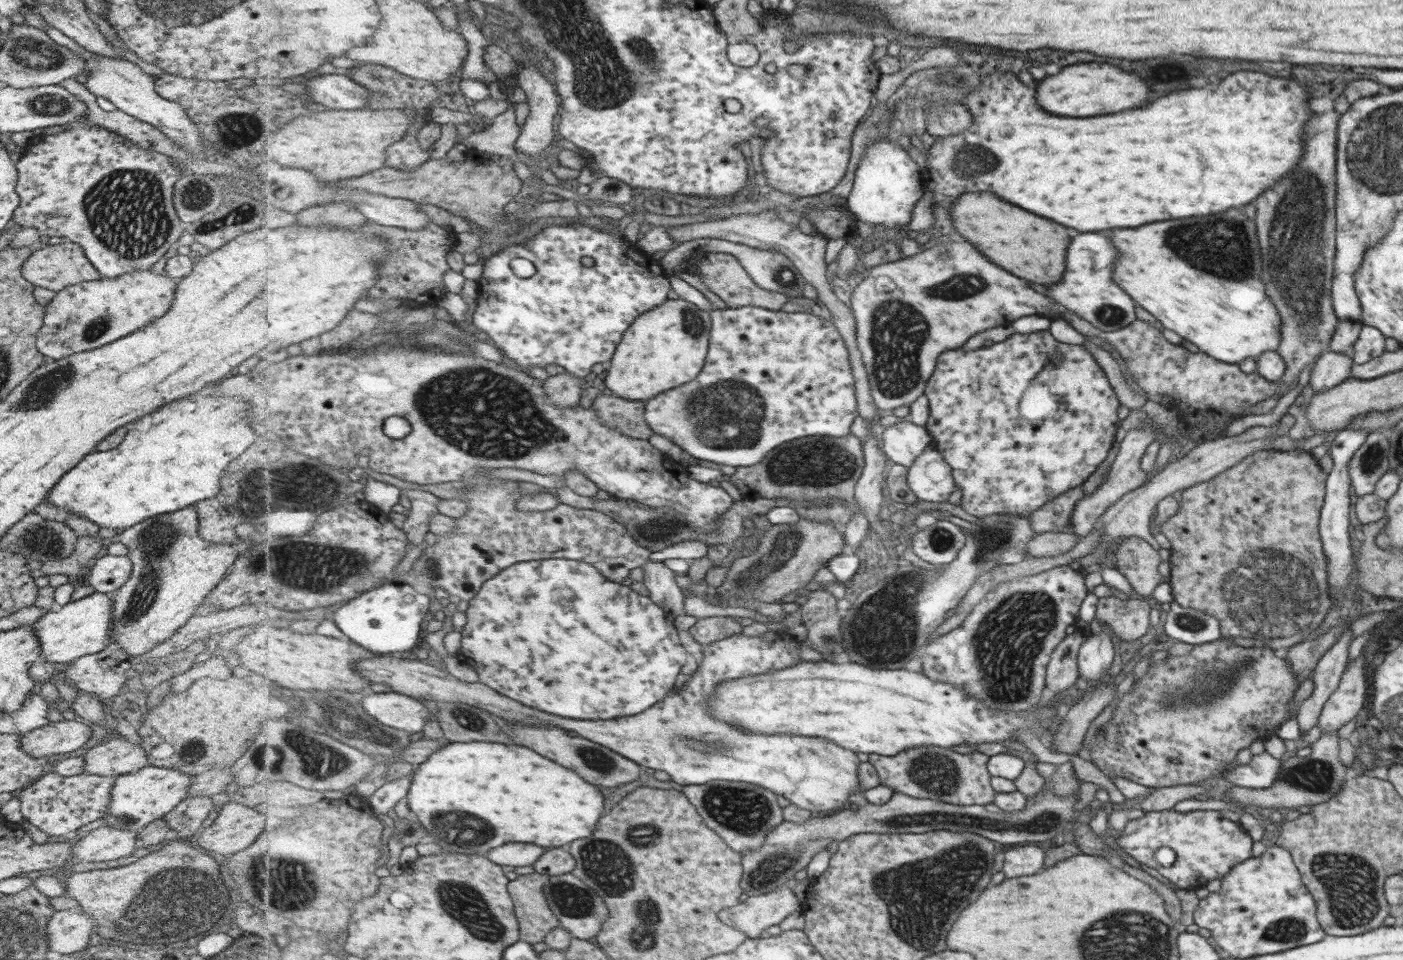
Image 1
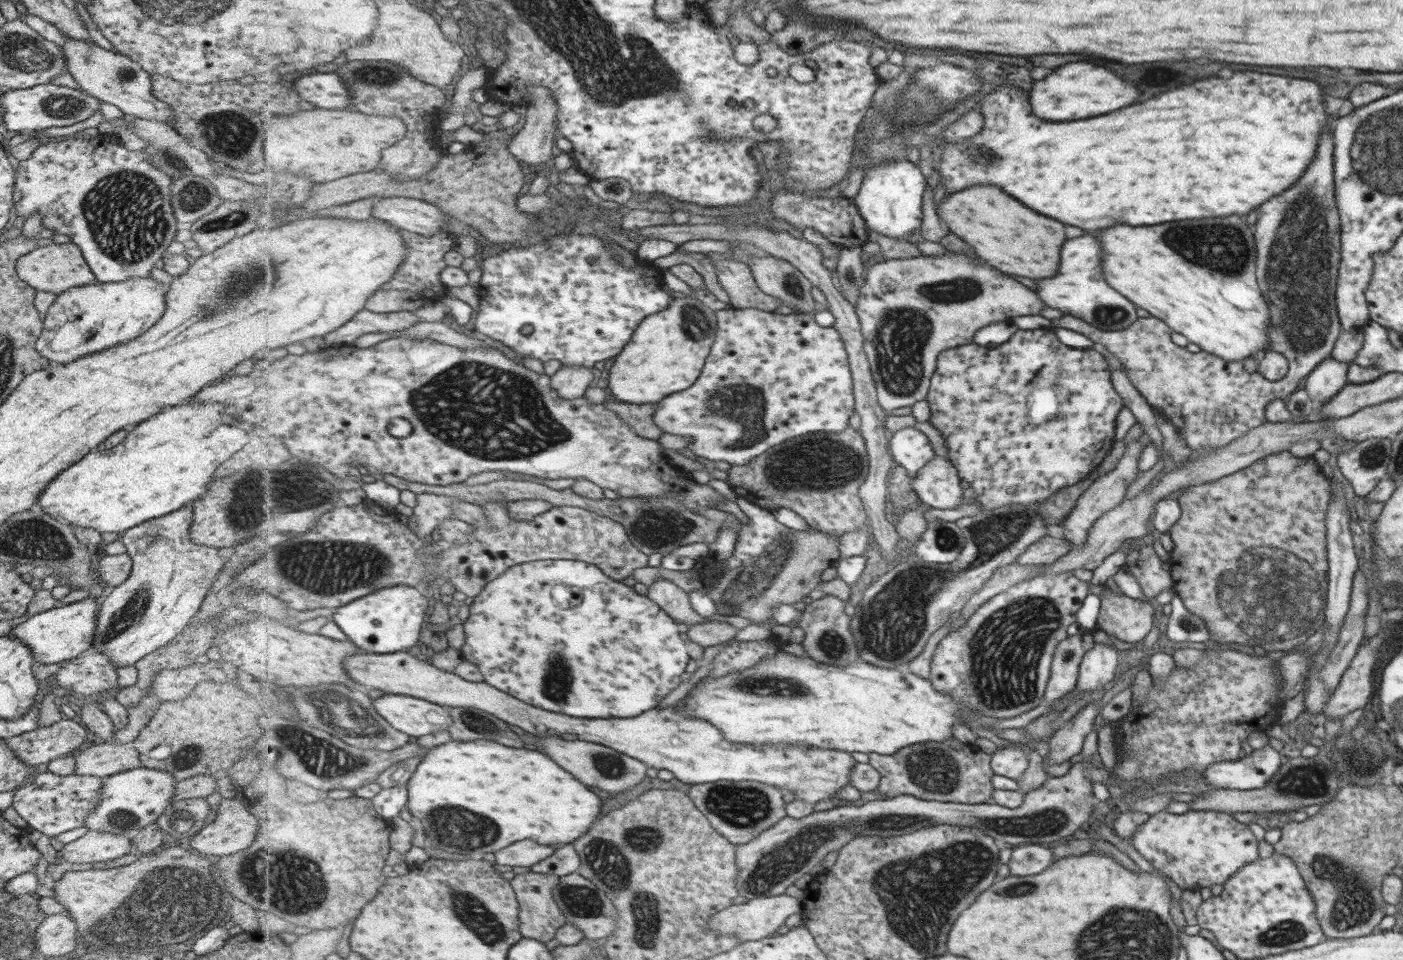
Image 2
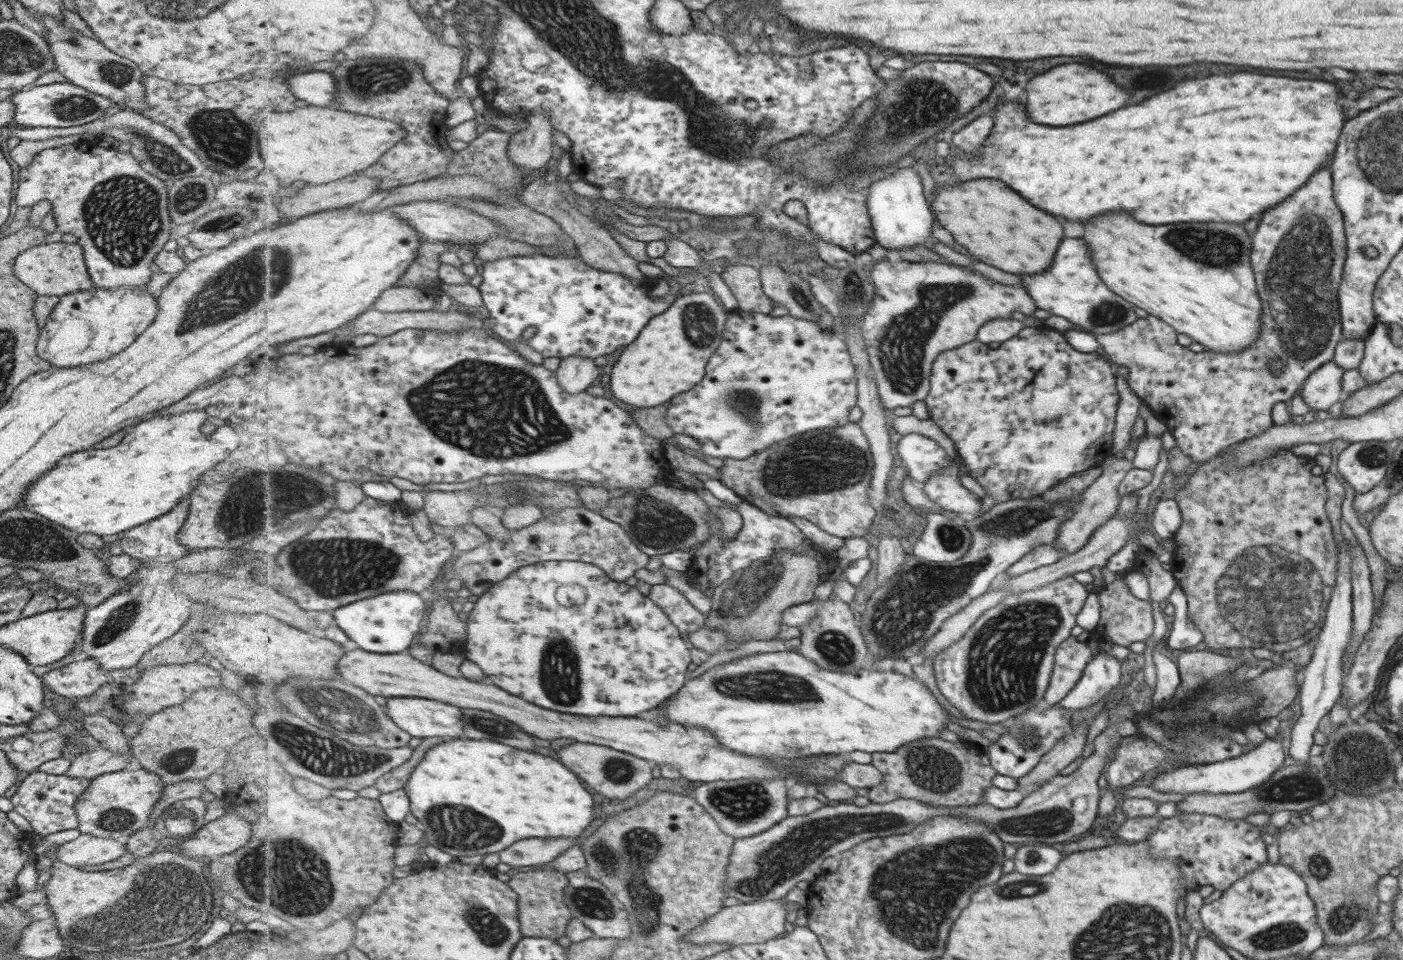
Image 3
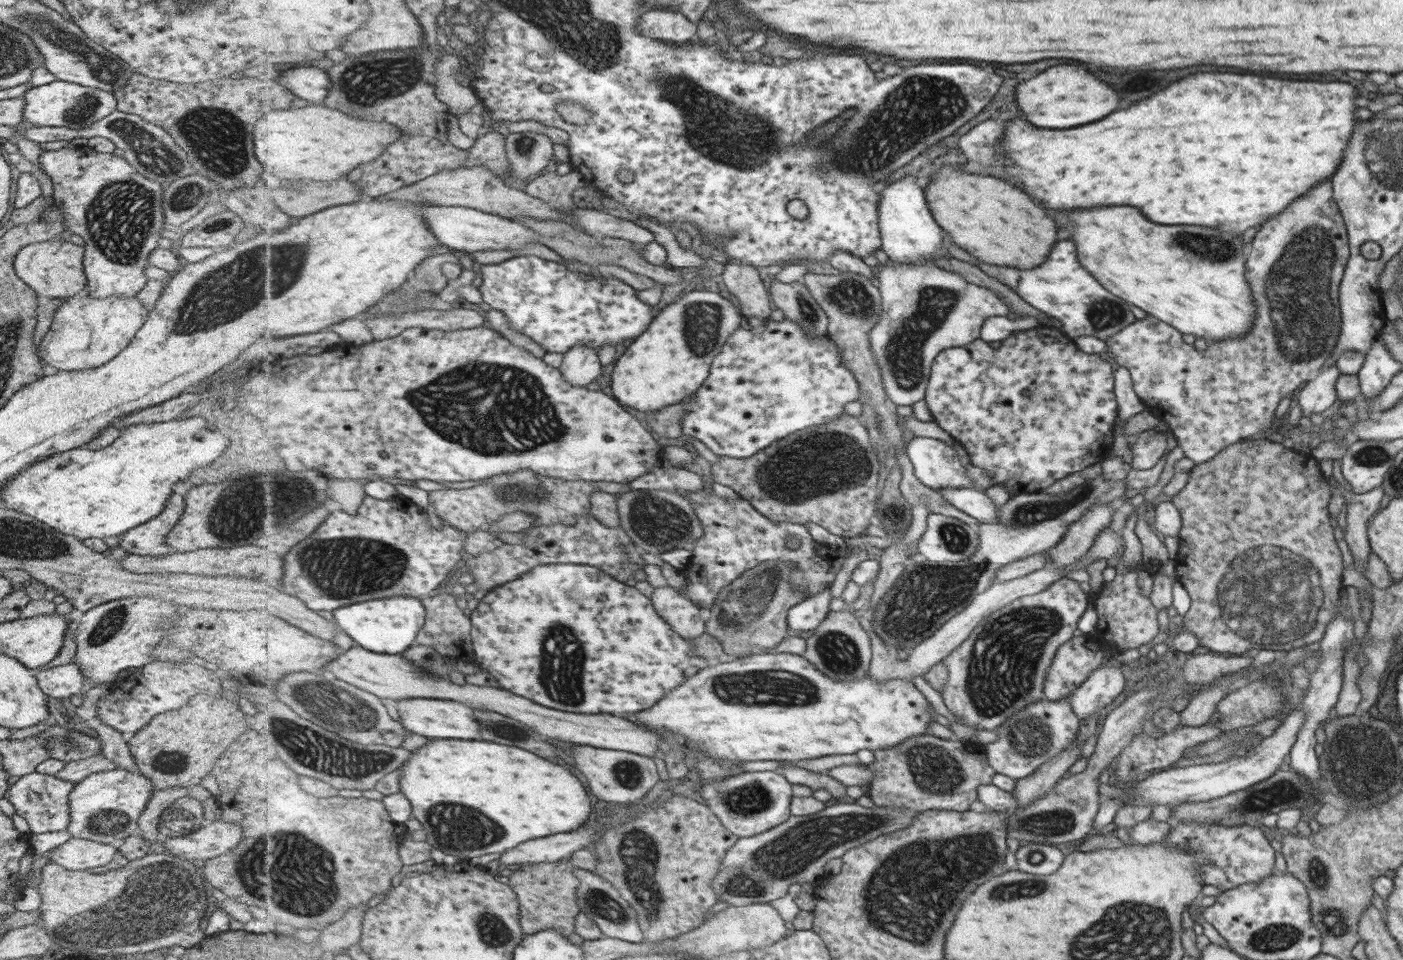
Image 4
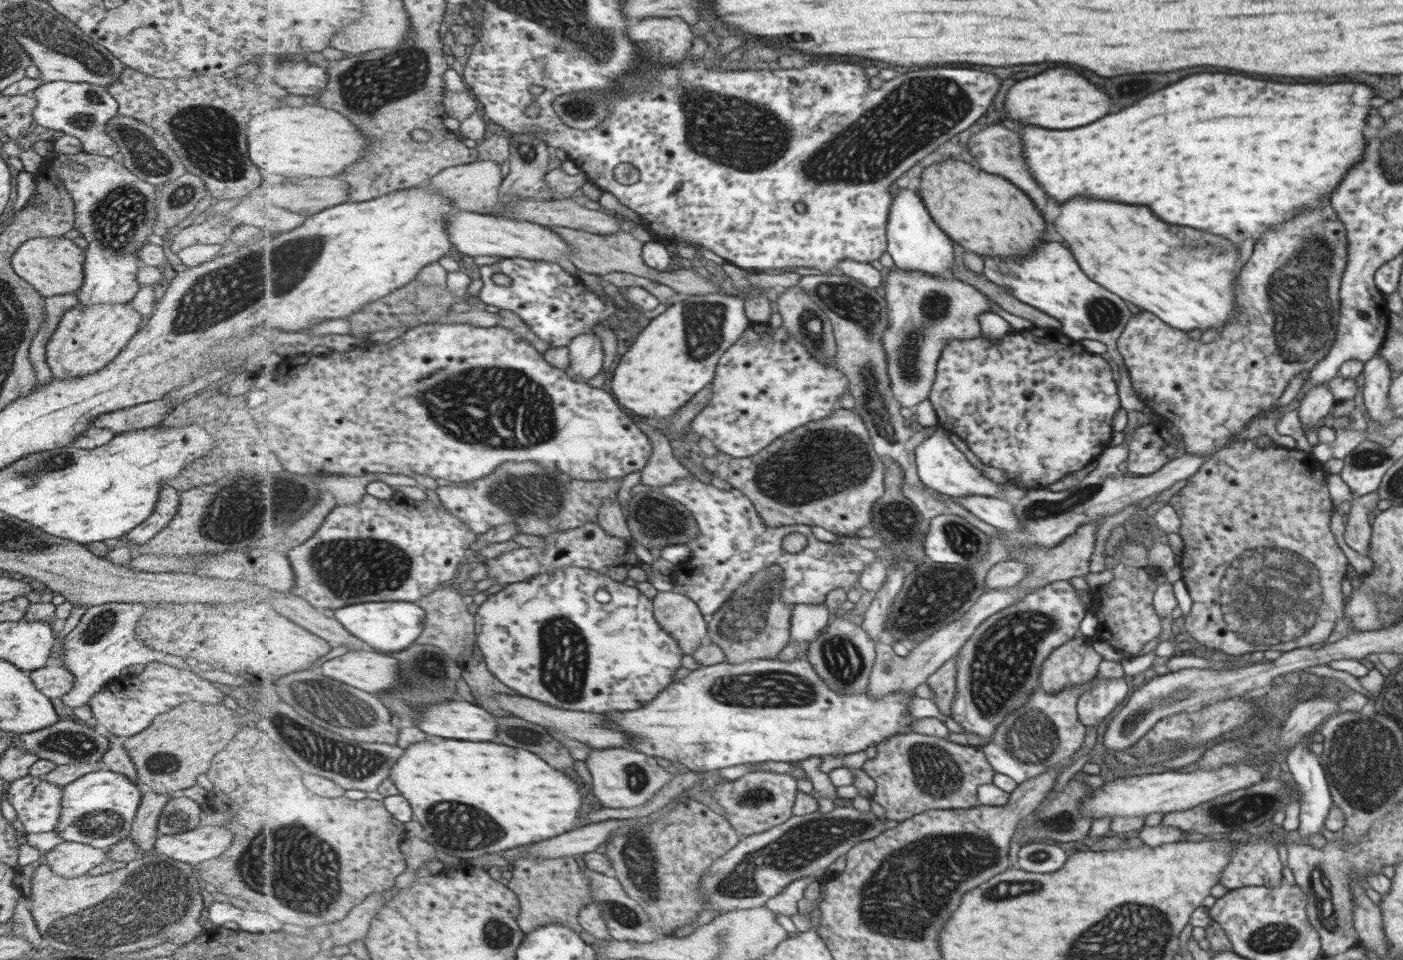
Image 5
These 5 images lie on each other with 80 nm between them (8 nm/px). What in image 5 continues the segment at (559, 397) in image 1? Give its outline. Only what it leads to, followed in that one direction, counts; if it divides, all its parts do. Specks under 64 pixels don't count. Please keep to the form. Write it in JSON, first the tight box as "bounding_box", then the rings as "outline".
{"bounding_box":[567,333,604,381],"outline":[[[594,333],[578,336],[568,346],[570,348],[571,366],[567,372],[577,376],[578,381],[587,381],[593,376],[604,372],[603,340]]]}

